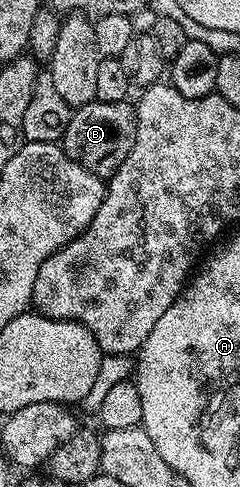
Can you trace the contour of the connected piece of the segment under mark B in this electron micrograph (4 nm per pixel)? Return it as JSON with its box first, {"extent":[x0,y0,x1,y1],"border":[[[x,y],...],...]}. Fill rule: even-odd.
{"extent":[59,102,137,177],"border":[[[132,102],[85,103],[70,114],[65,135],[59,140],[60,146],[83,169],[102,177],[108,177],[123,165],[131,145],[135,145],[137,132],[137,109]]]}

